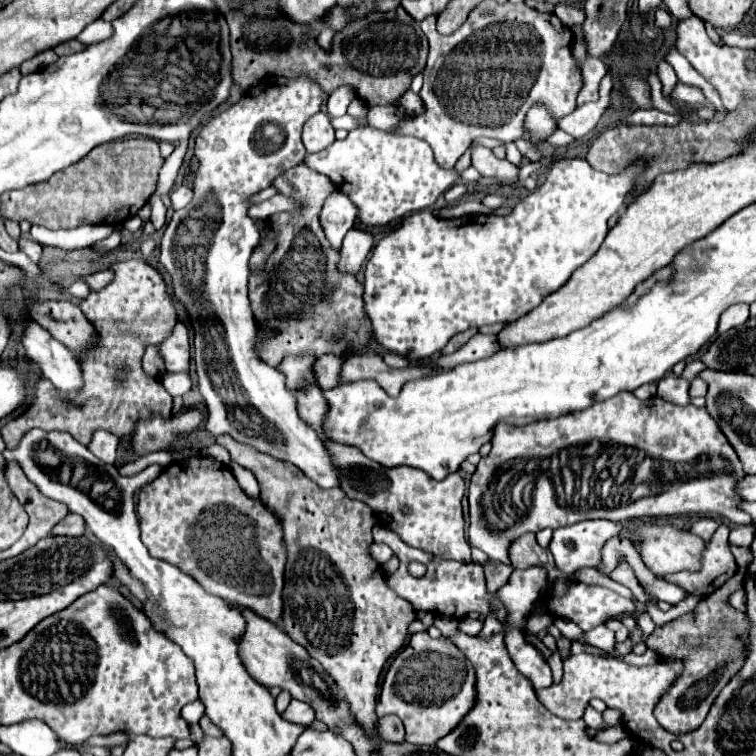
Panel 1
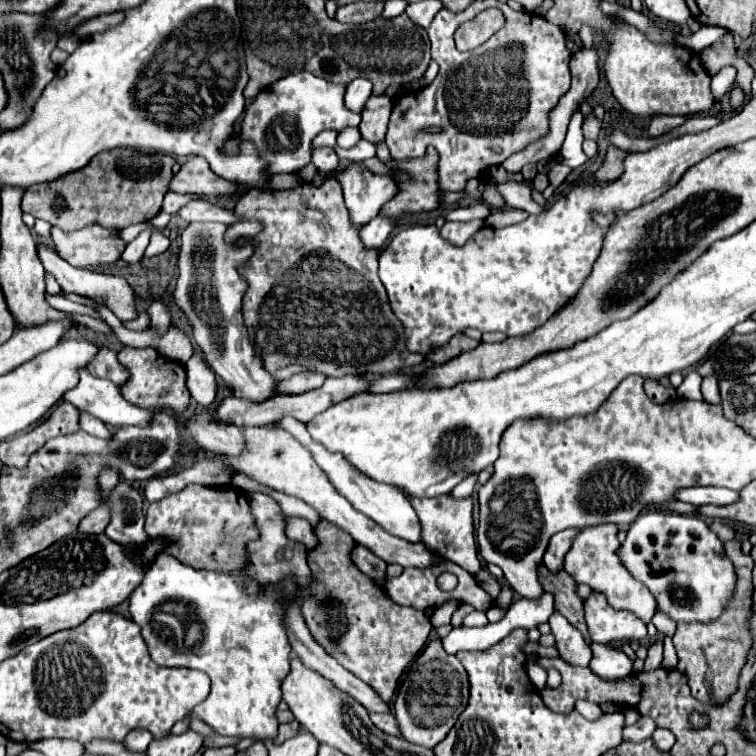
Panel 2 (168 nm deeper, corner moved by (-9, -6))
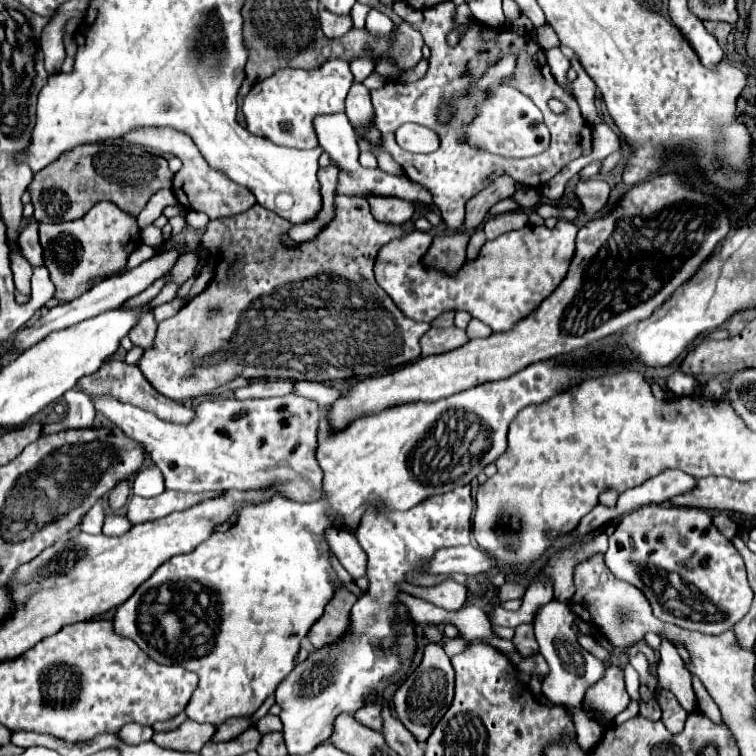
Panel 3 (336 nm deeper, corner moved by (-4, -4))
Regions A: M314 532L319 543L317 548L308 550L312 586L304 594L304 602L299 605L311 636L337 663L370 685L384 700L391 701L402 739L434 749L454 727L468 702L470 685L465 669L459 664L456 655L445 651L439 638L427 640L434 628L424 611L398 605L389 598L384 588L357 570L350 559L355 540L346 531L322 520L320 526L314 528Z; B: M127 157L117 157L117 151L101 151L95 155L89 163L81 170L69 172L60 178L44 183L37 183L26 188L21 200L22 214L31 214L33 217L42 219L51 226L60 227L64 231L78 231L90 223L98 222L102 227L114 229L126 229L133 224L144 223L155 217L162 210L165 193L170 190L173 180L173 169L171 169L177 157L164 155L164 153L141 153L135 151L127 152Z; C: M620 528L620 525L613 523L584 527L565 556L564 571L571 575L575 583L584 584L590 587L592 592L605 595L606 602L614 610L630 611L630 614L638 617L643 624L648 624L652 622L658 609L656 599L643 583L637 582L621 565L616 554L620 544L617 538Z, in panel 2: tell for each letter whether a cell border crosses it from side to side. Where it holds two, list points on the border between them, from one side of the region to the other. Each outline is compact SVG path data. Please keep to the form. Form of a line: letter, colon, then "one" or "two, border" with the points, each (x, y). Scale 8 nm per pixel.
A: two, border (428, 641), (403, 672), (395, 688), (392, 701)
B: one
C: one

